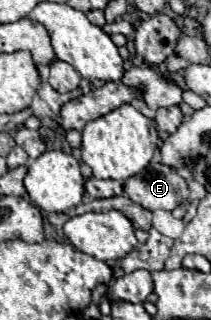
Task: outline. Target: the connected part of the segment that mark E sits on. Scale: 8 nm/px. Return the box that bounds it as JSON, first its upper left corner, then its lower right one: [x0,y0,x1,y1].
[125,152,189,210]

